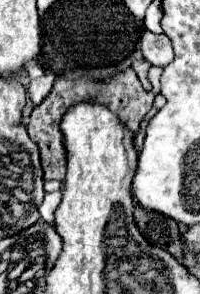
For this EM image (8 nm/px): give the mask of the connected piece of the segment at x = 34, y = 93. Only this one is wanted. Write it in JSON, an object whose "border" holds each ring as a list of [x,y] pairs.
{"border":[[[48,71],[44,77],[40,77],[40,79],[32,79],[32,81],[30,81],[28,97],[30,97],[30,101],[32,101],[34,105],[38,105],[38,103],[50,93],[54,79],[56,79],[56,75],[54,75],[52,71]]]}

